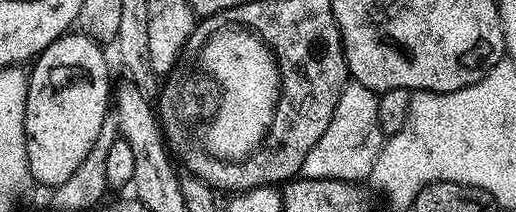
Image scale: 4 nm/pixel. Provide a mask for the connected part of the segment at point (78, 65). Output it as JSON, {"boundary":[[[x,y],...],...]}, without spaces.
{"boundary":[[[68,31],[34,58],[27,78],[25,135],[27,165],[36,182],[39,180],[48,187],[65,183],[65,179],[81,167],[85,155],[89,155],[93,143],[97,143],[101,127],[109,120],[113,81],[107,78],[103,53],[92,37]]]}

